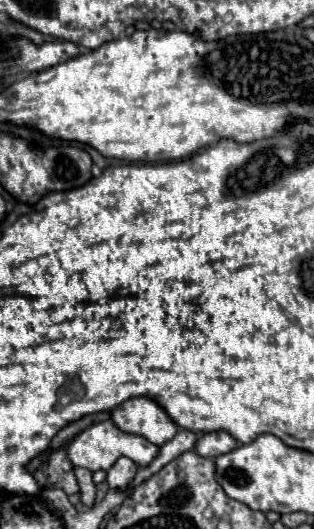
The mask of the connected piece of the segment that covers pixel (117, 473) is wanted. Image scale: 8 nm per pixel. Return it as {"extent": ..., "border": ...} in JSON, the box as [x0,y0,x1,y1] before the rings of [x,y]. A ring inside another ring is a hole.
{"extent":[107,456,137,488],"border":[[[121,456],[111,466],[111,470],[107,472],[107,484],[109,484],[109,488],[125,488],[133,480],[135,472],[137,472],[137,464],[133,460],[127,460],[125,456]]]}

